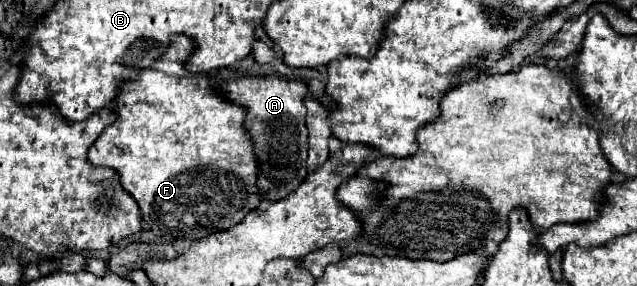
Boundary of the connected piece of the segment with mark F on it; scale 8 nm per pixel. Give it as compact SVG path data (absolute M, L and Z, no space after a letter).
M171 37L171 45L161 61L119 89L115 107L119 119L99 135L89 151L89 161L93 165L119 171L123 189L137 199L143 221L149 225L153 235L173 245L179 241L193 243L211 233L225 231L243 221L243 217L261 203L257 187L259 163L249 131L245 129L247 109L223 97L217 89L219 83L209 77L209 73L191 73L187 69L187 59L193 51L195 41L191 37Z

